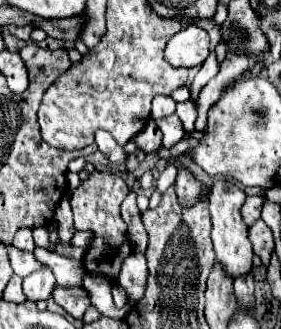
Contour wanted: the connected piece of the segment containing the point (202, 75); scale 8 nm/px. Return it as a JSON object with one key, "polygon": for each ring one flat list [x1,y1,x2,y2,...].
{"polygon":[[212,53,206,61,204,61,204,65,202,65,202,69,196,73,196,77,194,77,194,81,192,81,192,85,190,85,190,99,198,99,198,93,200,93,200,89,218,73,218,61,216,61,216,55]]}

